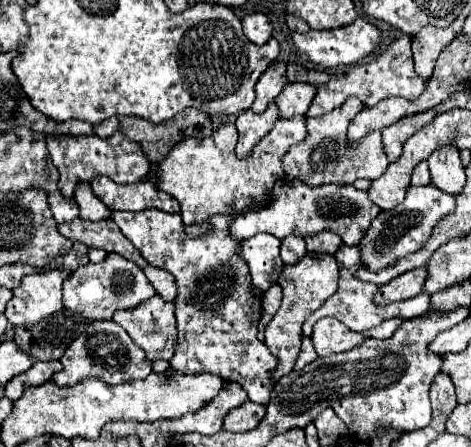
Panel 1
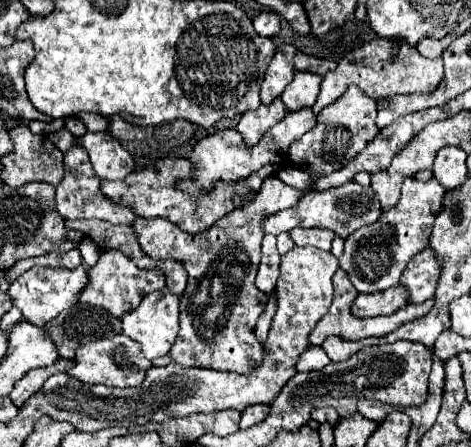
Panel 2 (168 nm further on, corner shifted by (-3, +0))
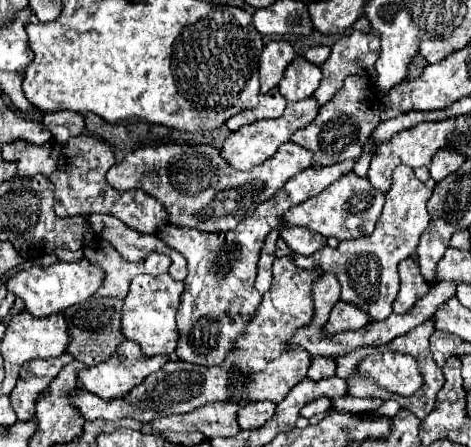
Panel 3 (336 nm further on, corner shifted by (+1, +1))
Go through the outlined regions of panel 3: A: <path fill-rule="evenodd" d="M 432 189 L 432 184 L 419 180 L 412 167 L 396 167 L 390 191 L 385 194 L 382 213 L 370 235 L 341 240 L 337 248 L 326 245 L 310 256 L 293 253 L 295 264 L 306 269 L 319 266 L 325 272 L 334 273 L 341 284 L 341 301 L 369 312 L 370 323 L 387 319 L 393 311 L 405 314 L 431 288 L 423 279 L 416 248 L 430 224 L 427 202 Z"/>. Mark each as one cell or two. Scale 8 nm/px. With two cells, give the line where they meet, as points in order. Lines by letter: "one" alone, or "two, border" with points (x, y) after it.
A: two, border (415, 253), (408, 255), (397, 266), (399, 287), (392, 303), (393, 310)

